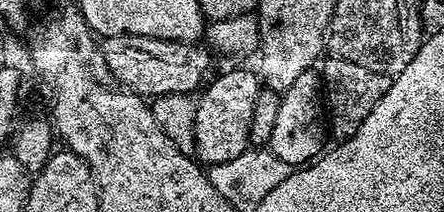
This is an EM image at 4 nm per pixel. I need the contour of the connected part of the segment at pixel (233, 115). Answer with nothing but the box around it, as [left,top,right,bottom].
[193,67,263,167]

